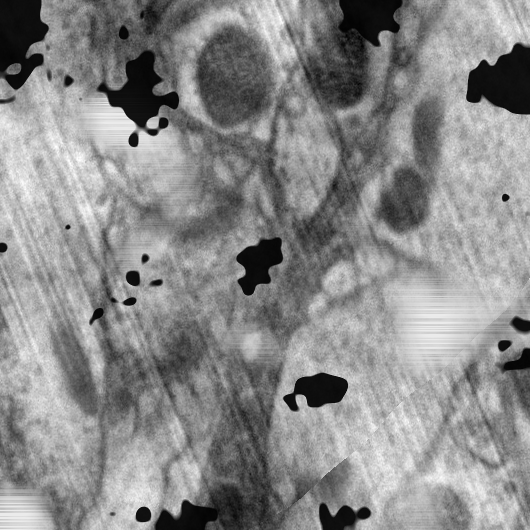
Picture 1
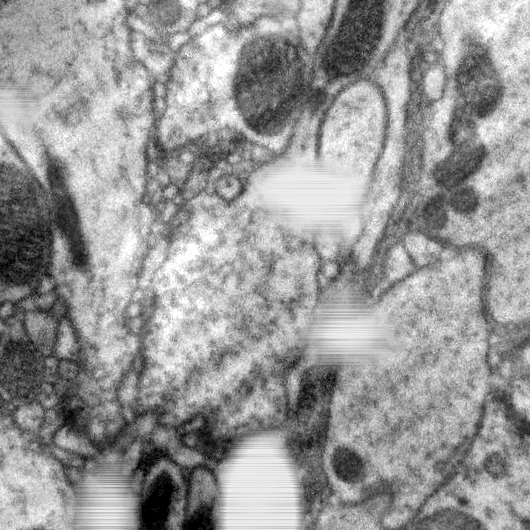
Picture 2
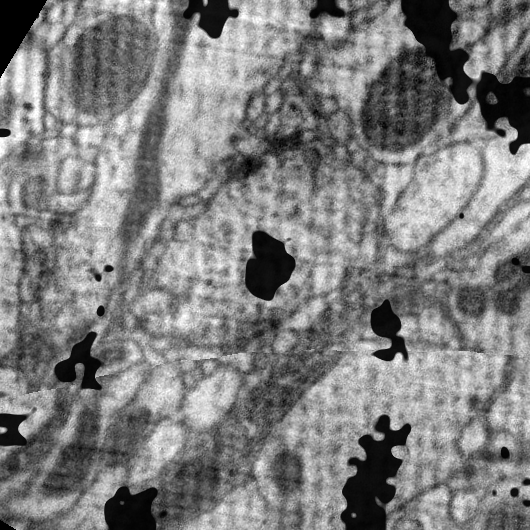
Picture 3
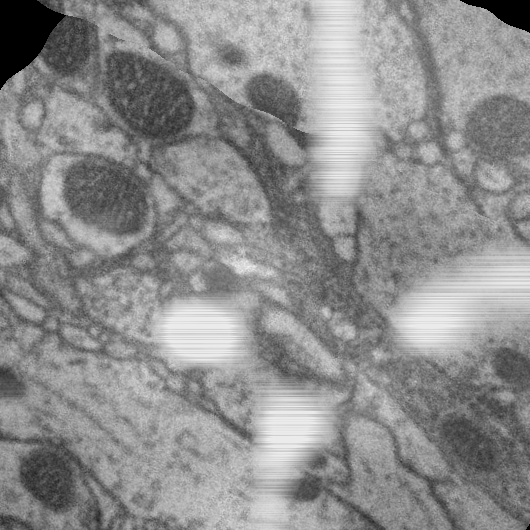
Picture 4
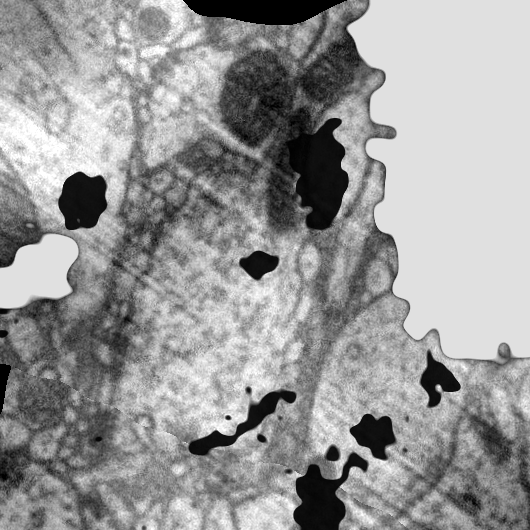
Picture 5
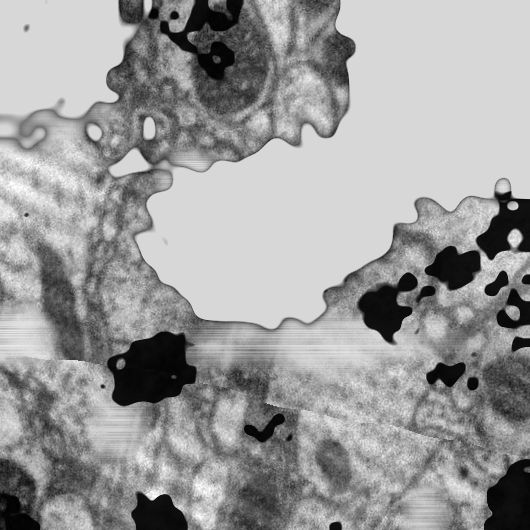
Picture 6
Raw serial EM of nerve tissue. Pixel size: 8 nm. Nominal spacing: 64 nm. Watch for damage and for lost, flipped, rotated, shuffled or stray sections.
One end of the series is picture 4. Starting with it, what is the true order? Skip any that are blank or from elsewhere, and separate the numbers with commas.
4, 1, 6, 3, 2, 5

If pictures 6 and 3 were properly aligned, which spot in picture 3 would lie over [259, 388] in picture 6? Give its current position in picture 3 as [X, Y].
[288, 399]

